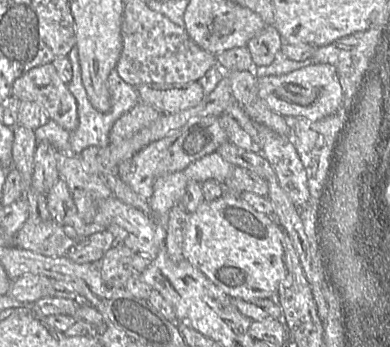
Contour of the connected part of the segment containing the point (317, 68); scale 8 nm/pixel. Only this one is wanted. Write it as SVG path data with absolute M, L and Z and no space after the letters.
M311 64L281 76L264 76L258 78L260 96L274 112L284 117L305 117L316 121L333 114L343 98L342 88L336 69L330 64Z

